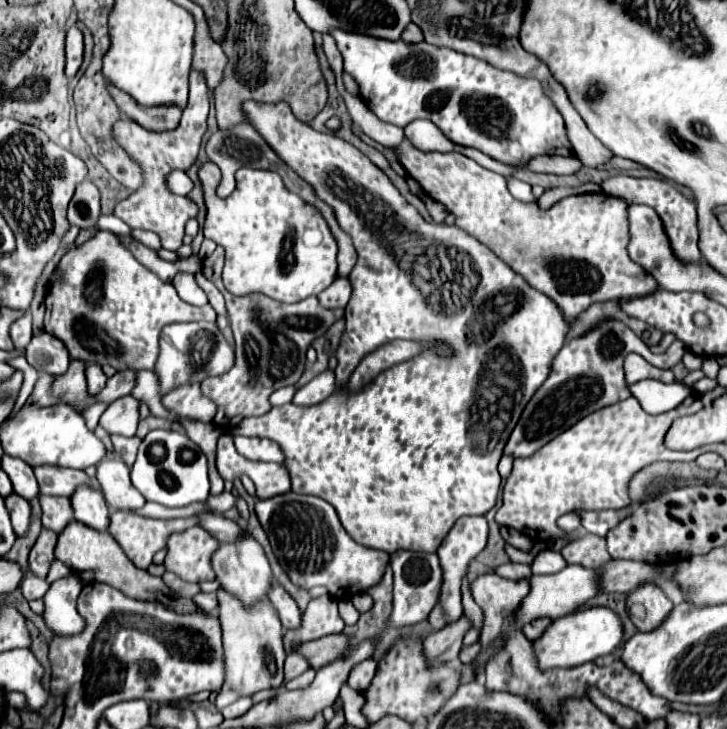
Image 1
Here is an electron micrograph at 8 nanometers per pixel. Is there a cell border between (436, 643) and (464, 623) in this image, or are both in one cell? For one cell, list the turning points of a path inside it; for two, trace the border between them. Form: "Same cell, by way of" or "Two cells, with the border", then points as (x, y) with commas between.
Same cell, by way of (451, 639)

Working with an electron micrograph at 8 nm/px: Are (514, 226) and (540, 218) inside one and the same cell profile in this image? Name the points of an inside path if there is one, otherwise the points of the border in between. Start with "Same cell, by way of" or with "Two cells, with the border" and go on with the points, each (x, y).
Same cell, by way of (527, 226)

